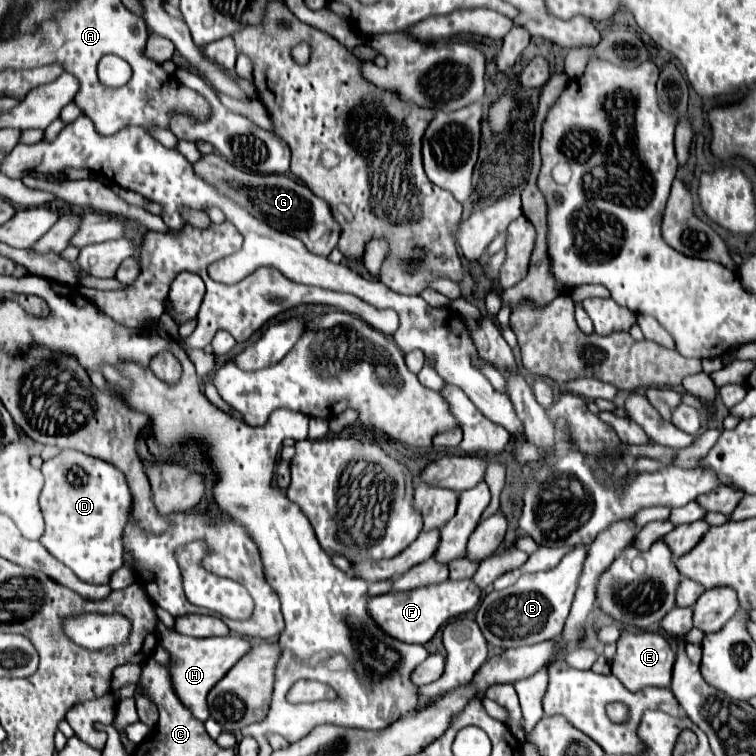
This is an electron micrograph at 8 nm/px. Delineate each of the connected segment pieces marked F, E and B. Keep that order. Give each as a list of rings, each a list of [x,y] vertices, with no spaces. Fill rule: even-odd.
[[[446,580],[408,592],[388,592],[370,598],[370,614],[374,614],[374,620],[382,626],[382,630],[394,634],[394,638],[410,644],[426,644],[436,634],[436,630],[450,618],[456,618],[476,608],[480,598],[482,590],[474,584],[474,580]]]
[[[624,630],[618,640],[618,652],[614,660],[610,662],[612,674],[628,688],[630,692],[656,686],[656,688],[668,688],[668,676],[672,676],[674,666],[674,652],[668,644],[668,640],[656,632],[630,632]]]
[[[576,546],[562,558],[562,562],[554,570],[524,574],[514,586],[492,590],[486,598],[482,598],[476,622],[484,632],[488,644],[498,648],[516,648],[558,638],[564,630],[564,622],[568,618],[586,556],[588,548]]]

